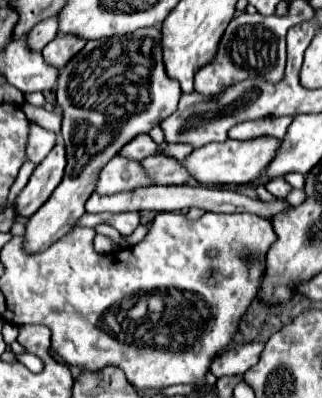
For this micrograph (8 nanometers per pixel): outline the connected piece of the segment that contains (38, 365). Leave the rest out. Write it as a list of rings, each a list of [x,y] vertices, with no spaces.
[[[24,353],[16,355],[16,359],[23,363],[33,373],[39,373],[43,369],[42,361],[35,355]]]

